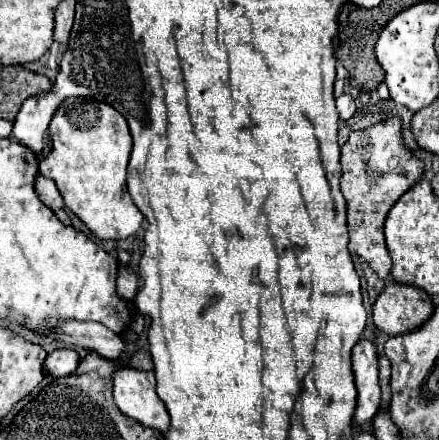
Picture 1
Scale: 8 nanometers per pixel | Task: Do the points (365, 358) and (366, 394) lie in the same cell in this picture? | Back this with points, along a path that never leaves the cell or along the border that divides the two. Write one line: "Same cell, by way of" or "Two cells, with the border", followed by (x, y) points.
Same cell, by way of (368, 374)

